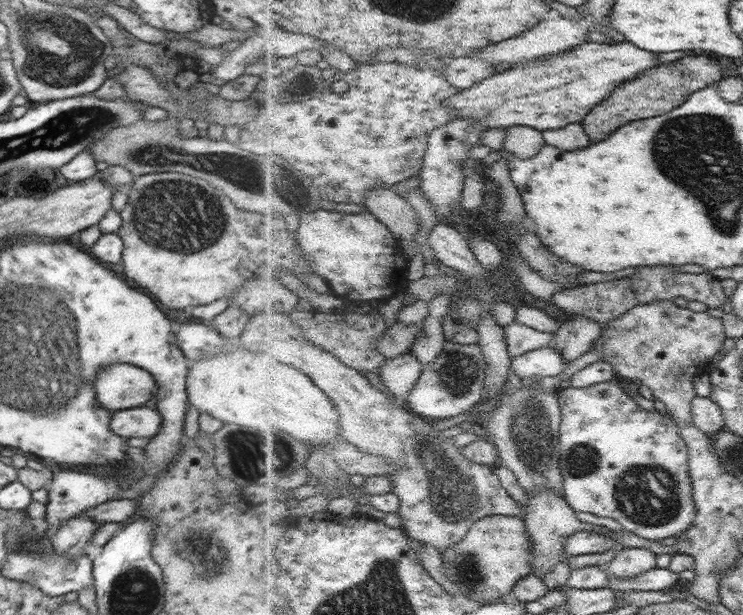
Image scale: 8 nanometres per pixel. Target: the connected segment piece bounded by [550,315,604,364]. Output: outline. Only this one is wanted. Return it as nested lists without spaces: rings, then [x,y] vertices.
[[[576,315],[555,334],[555,341],[550,346],[561,350],[567,358],[568,364],[582,358],[590,352],[603,336],[603,328],[596,319]]]

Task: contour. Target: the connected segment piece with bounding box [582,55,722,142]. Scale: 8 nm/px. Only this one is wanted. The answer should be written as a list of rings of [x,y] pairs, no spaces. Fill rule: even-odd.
[[[707,55],[686,56],[678,62],[656,66],[652,70],[648,70],[648,74],[644,72],[638,78],[625,82],[582,122],[587,133],[596,142],[602,142],[602,140],[610,138],[619,128],[629,125],[631,122],[662,116],[672,112],[678,106],[682,106],[695,92],[708,88],[712,82],[718,82],[722,78],[720,68],[712,68],[708,64],[708,57]]]

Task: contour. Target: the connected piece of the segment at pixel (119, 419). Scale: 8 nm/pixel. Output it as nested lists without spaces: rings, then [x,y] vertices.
[[[152,404],[115,411],[111,416],[111,431],[124,438],[148,438],[159,432],[161,414]]]

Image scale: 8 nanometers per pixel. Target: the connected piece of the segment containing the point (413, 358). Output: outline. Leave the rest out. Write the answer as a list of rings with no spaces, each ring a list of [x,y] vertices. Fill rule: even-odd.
[[[410,352],[388,359],[385,365],[381,366],[380,374],[398,398],[408,400],[424,369],[425,364],[414,352]]]

